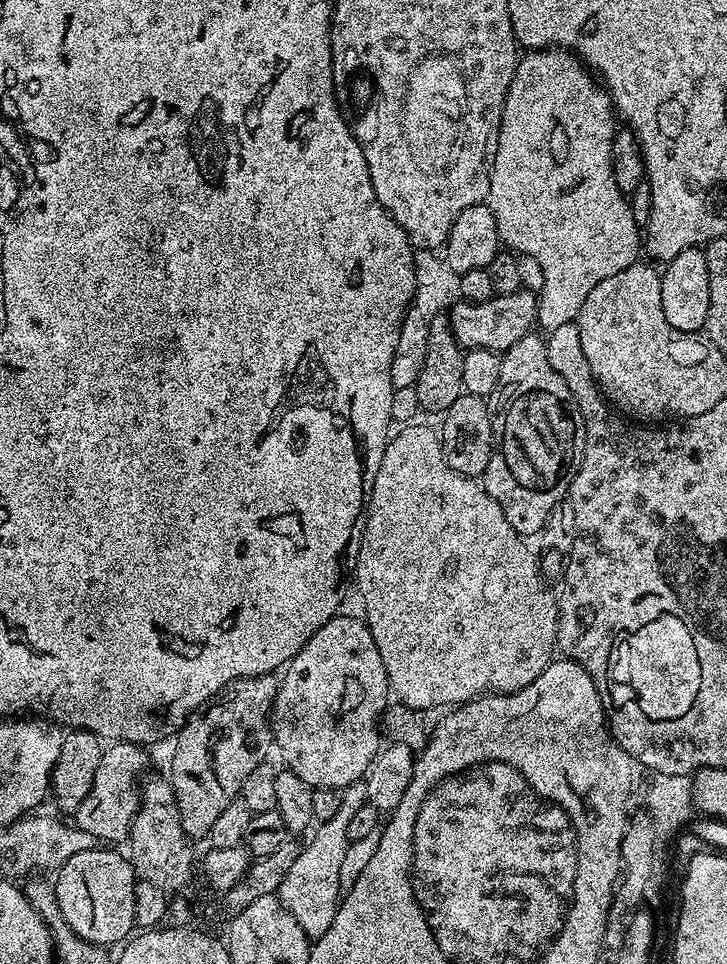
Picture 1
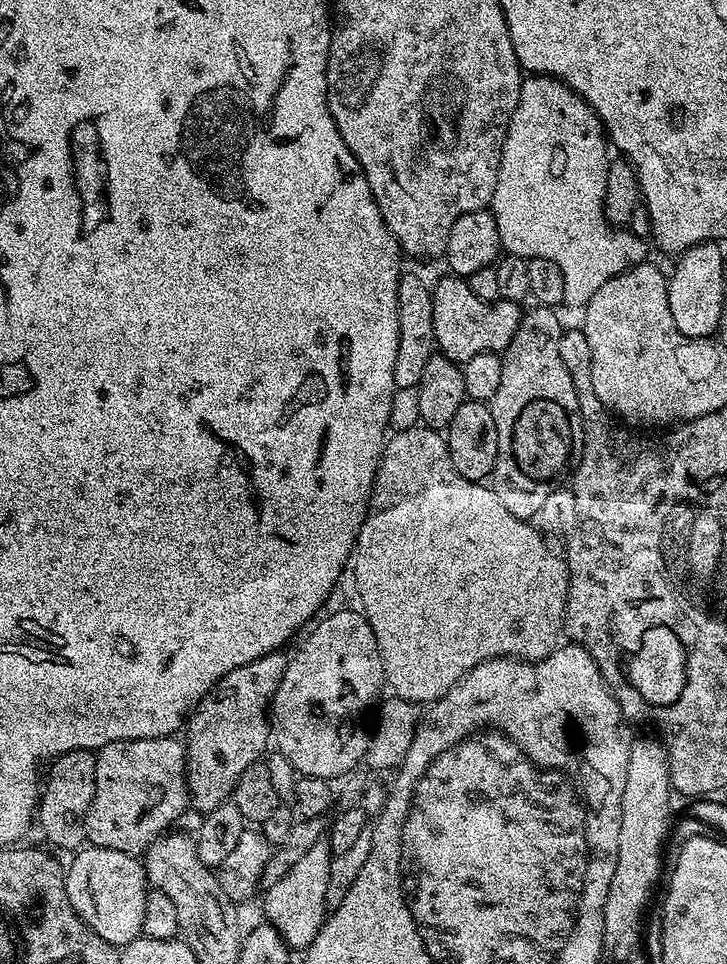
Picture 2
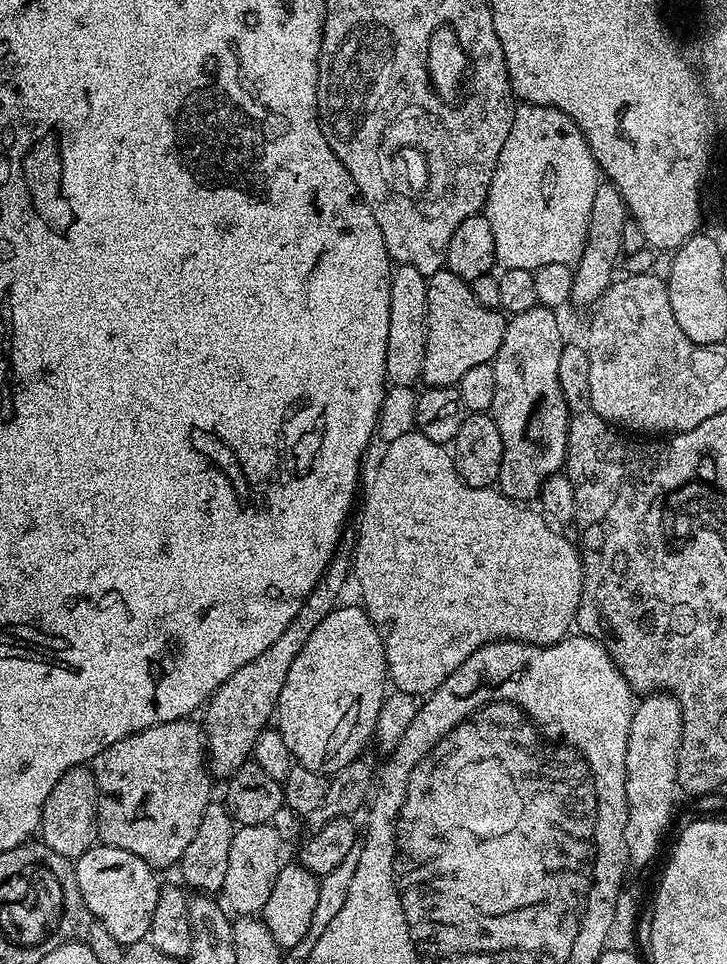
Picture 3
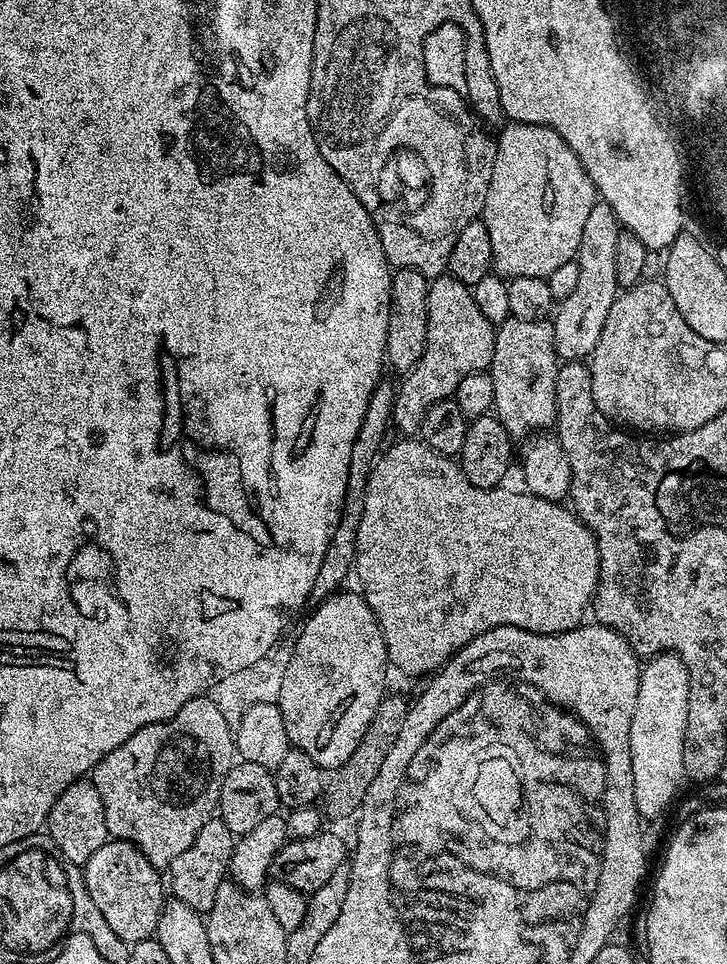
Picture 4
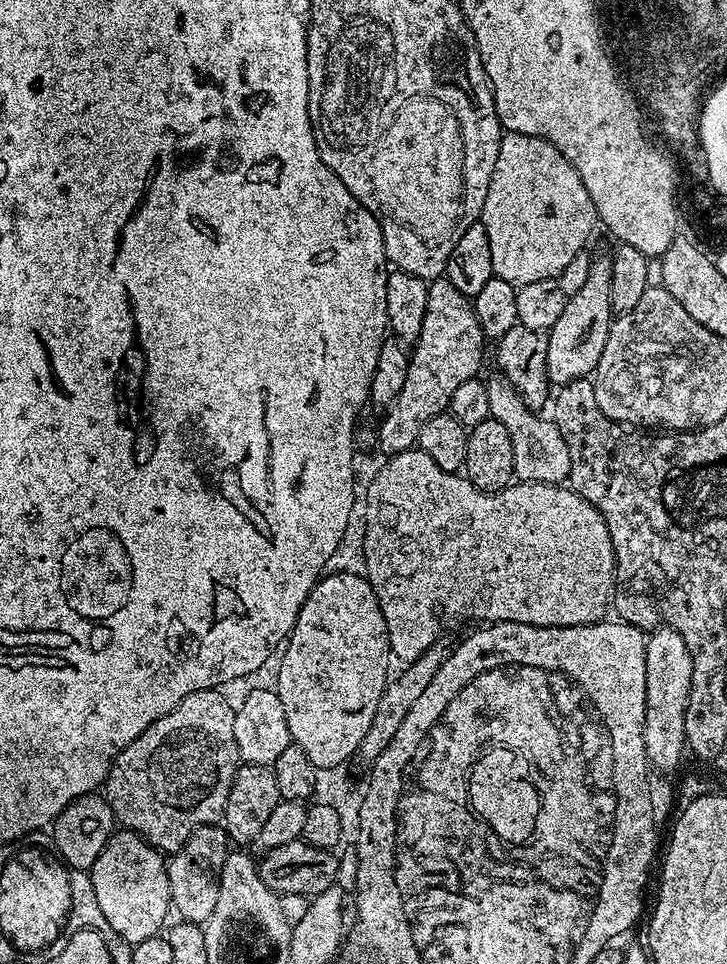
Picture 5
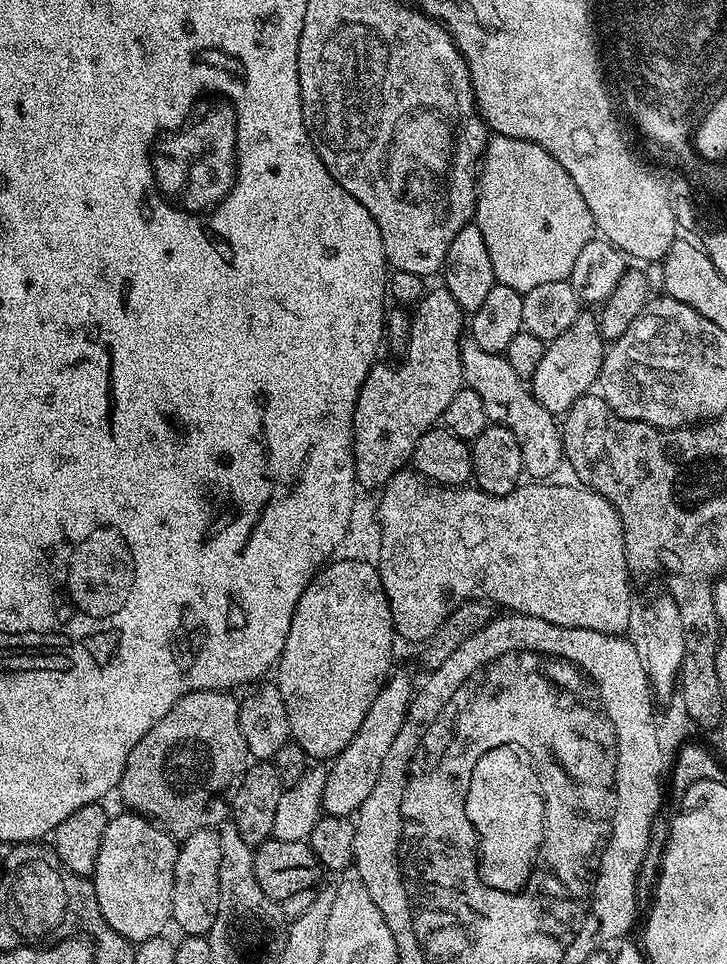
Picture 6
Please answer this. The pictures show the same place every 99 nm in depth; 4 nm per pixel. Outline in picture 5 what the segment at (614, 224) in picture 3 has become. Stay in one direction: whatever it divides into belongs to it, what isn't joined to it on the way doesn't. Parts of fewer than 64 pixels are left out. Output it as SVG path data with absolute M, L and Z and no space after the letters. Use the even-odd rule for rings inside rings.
M607 255L591 261L586 282L573 296L564 302L562 315L558 322L548 329L548 378L553 385L559 386L577 378L588 378L602 358L602 346L606 346L608 331L614 319L612 295L610 294L610 274L612 261Z

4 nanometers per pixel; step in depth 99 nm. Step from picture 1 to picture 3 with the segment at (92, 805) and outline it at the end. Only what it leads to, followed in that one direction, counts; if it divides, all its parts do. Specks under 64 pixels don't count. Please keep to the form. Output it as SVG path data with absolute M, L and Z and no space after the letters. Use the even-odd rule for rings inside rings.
M185 718L144 728L114 742L114 746L106 746L106 750L91 761L96 779L96 835L100 844L126 850L145 860L154 870L179 865L186 846L190 846L202 822L202 814L206 814L206 806L214 800L214 777L206 755L204 729L194 721Z

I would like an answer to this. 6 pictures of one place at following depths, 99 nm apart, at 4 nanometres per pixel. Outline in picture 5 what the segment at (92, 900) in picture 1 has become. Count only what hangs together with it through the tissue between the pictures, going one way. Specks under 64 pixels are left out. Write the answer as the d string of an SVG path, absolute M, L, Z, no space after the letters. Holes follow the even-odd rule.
M117 831L106 842L102 854L98 854L90 875L94 898L98 898L102 914L106 914L106 922L114 926L114 930L127 944L135 946L138 942L146 942L146 938L161 935L168 912L170 916L172 895L168 865L157 848L147 844L134 832Z

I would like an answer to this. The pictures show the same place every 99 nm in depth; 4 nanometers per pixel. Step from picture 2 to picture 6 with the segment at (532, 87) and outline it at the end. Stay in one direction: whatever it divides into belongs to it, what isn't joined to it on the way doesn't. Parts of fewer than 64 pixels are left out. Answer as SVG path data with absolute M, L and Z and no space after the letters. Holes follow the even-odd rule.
M497 131L492 137L478 219L482 230L486 230L486 242L490 242L496 276L521 290L534 282L542 282L544 278L567 277L574 266L575 256L598 232L590 202L586 202L586 194L582 194L582 186L578 186L574 174L562 166L558 154L534 138L515 136L512 132Z

